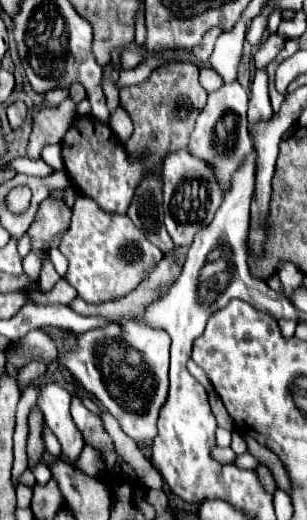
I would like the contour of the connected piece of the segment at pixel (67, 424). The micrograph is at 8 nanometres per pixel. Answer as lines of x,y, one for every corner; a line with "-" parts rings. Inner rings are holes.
47,381
47,383
39,385
37,407
41,409
49,429
59,439
63,453
67,453
71,459
75,459
81,453
85,443
83,443
79,429
75,427
75,423
71,419
69,401
71,401
71,393
67,389
63,389
59,383

